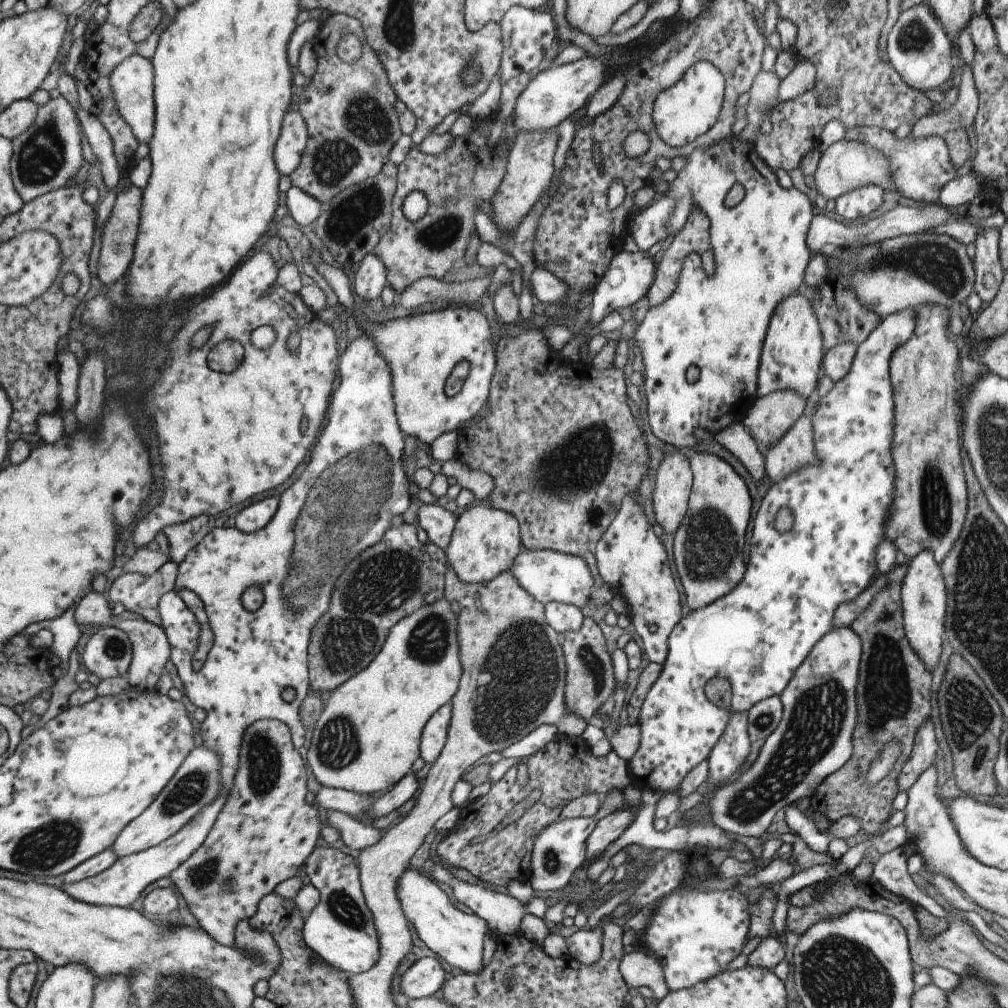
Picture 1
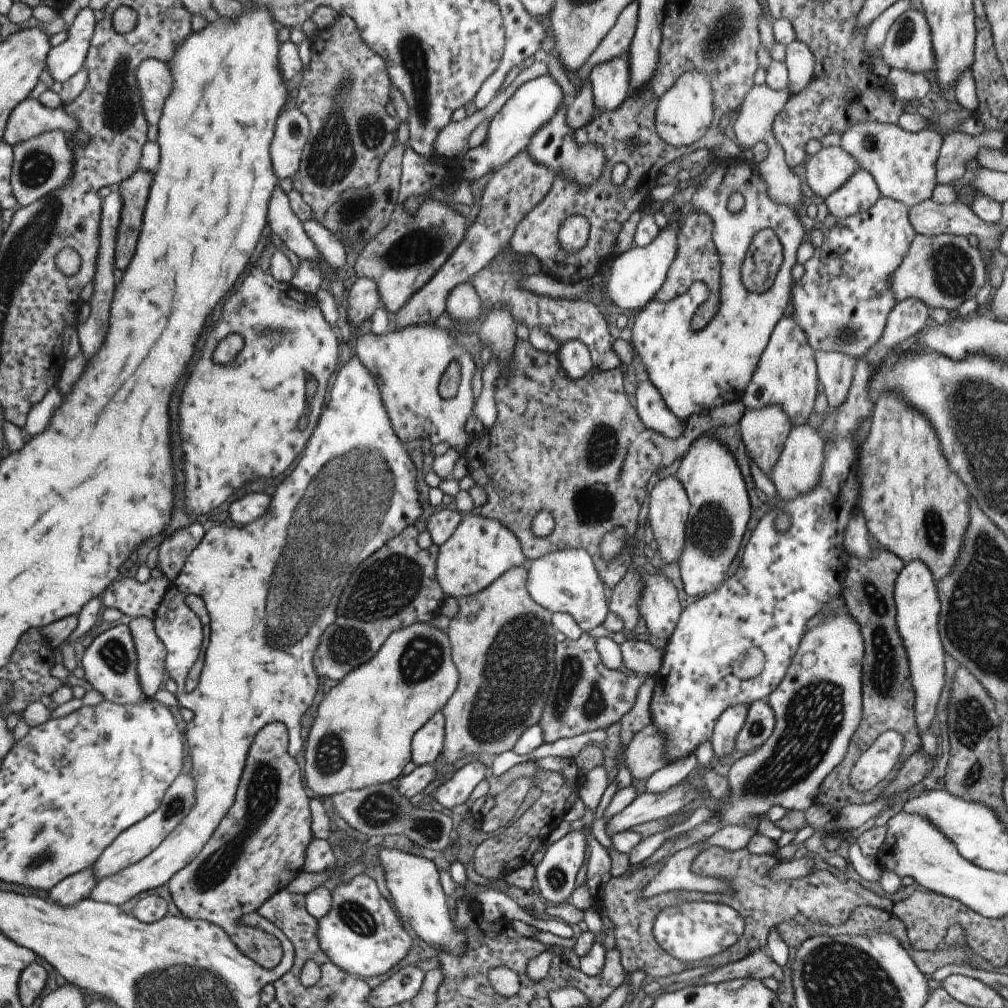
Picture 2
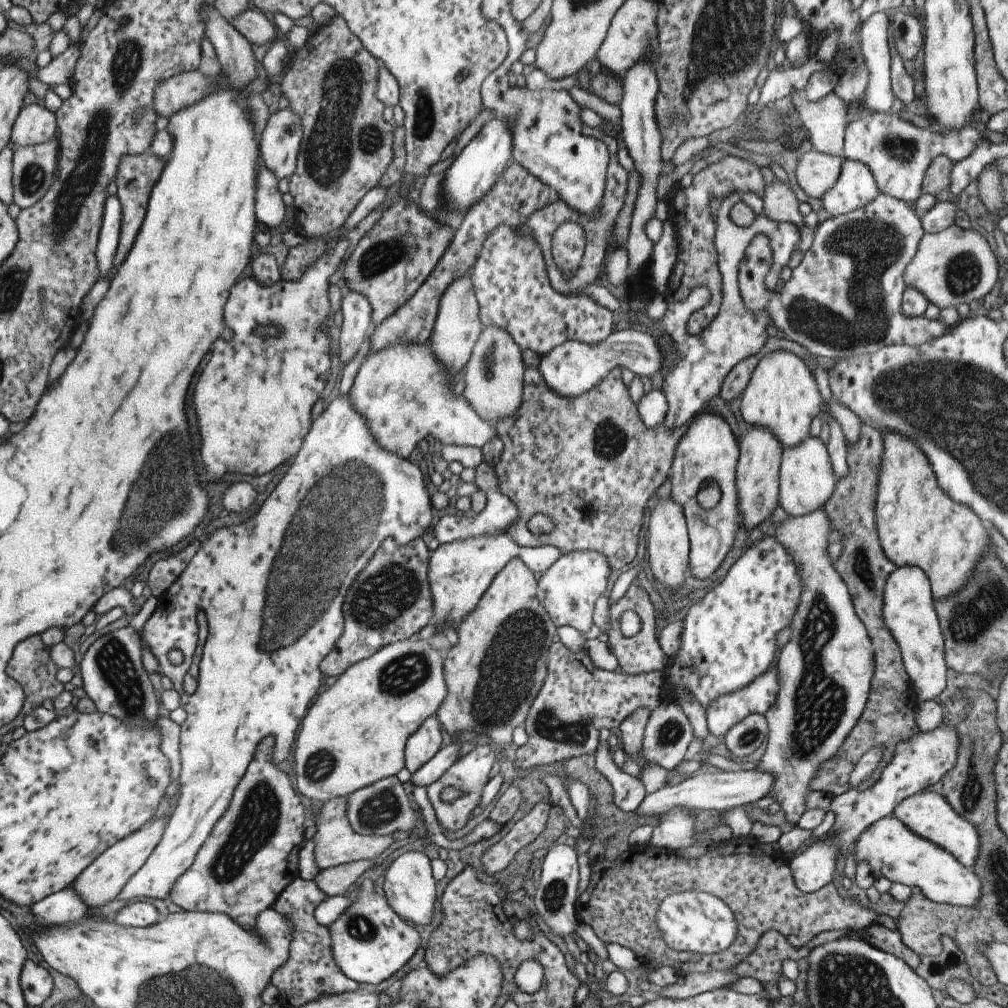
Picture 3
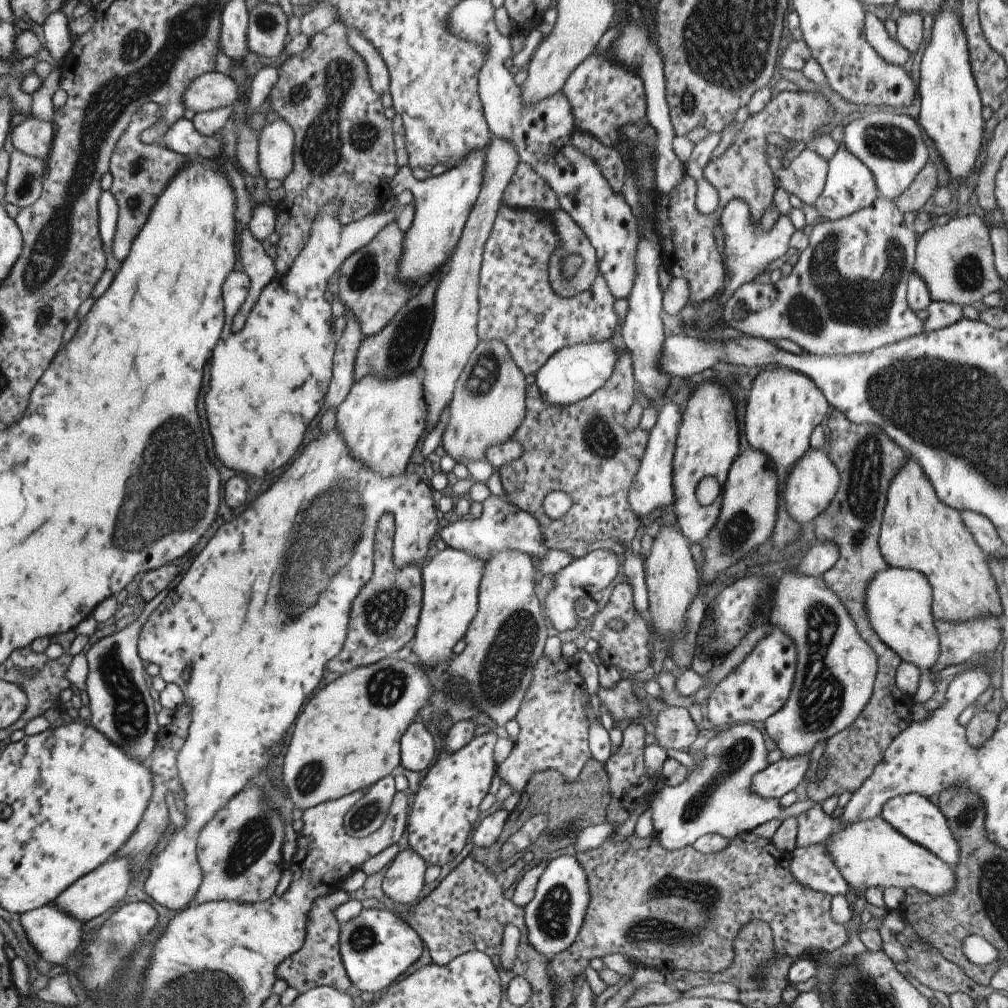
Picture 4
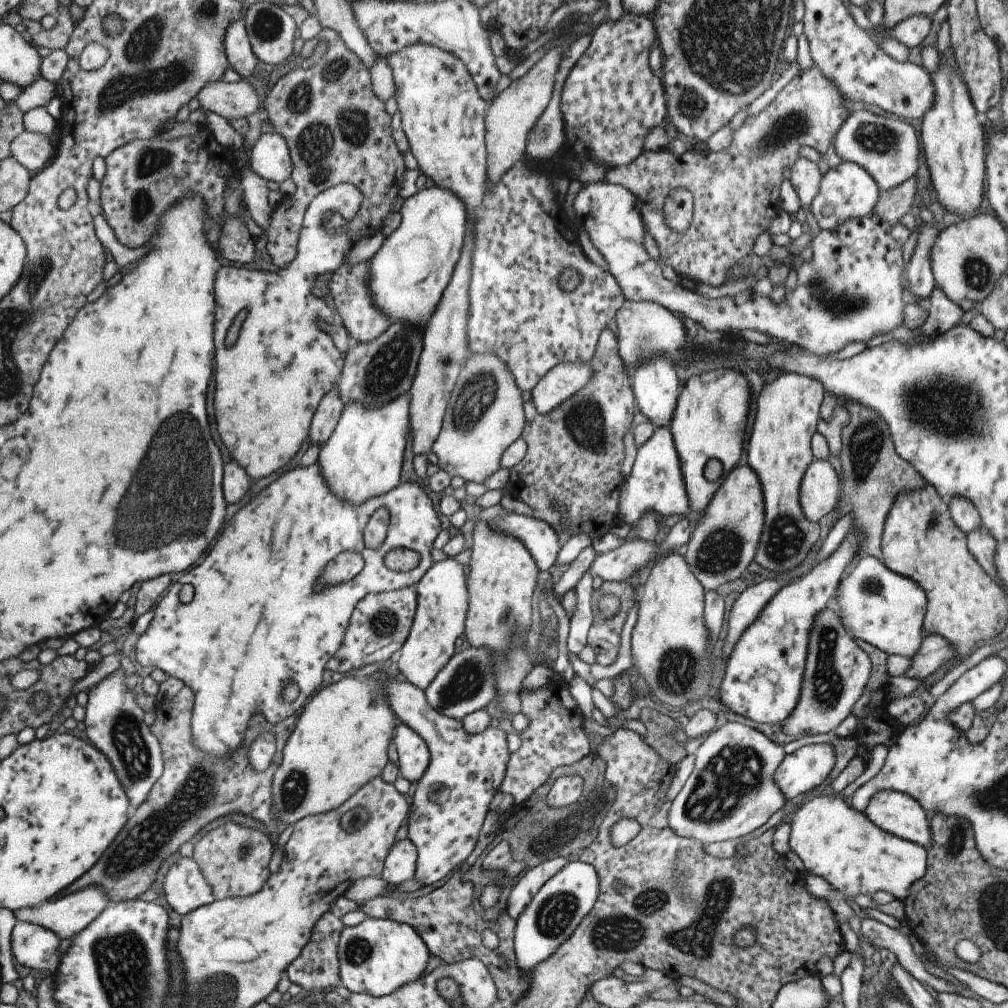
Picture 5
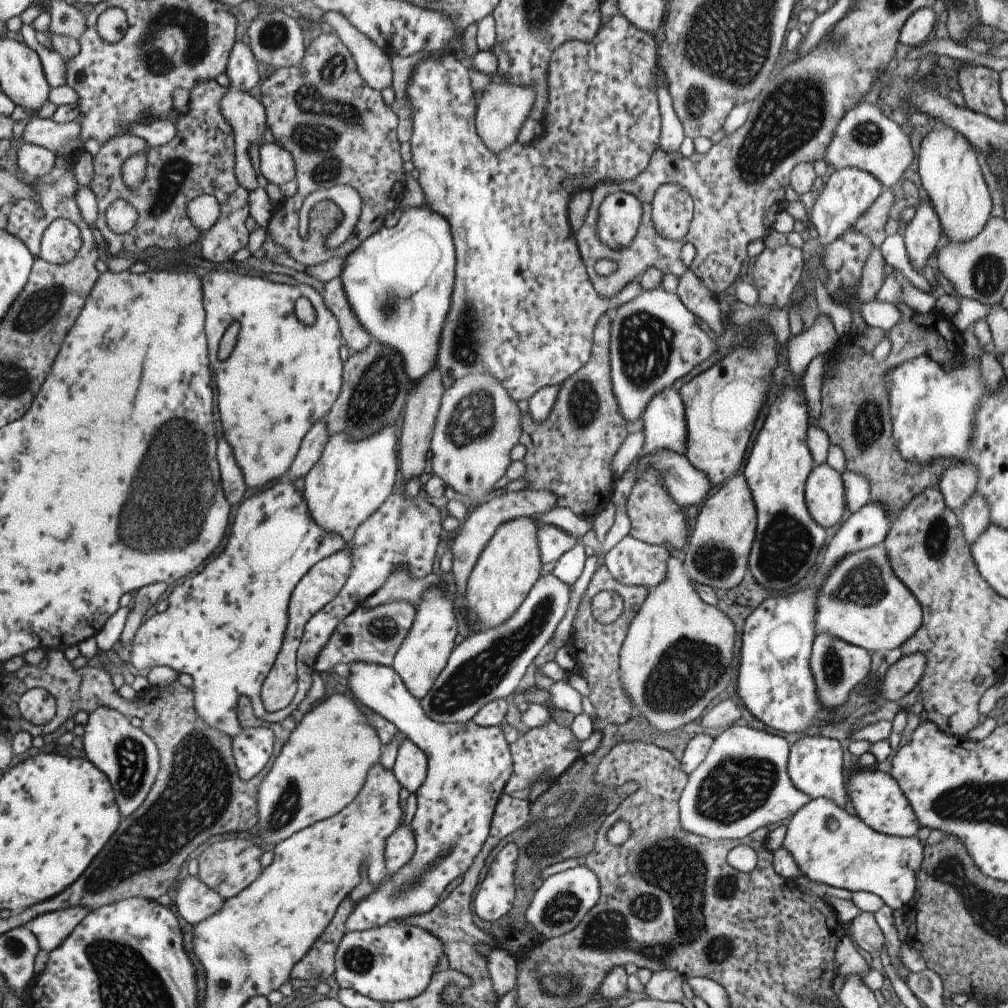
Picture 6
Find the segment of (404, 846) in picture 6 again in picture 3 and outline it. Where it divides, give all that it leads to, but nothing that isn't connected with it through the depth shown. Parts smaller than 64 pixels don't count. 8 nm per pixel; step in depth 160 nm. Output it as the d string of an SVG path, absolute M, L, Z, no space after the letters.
M406 851L395 858L385 871L382 884L384 899L403 920L427 924L435 906L435 883L429 858L423 852Z

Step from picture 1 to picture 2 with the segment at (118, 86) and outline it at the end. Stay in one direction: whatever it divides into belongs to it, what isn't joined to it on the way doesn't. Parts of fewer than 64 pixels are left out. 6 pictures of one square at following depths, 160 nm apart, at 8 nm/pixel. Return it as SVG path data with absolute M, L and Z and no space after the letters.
M145 59L138 64L135 78L145 120L148 125L157 124L164 100L172 91L168 66L157 59Z

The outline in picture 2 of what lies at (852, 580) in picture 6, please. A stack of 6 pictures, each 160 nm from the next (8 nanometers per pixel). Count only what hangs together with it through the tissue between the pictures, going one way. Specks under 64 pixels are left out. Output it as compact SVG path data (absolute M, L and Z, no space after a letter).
M920 561L905 562L895 577L892 597L894 621L898 635L906 650L910 681L914 692L914 721L918 734L935 725L935 704L943 688L943 647L938 635L940 604L936 584L929 569Z

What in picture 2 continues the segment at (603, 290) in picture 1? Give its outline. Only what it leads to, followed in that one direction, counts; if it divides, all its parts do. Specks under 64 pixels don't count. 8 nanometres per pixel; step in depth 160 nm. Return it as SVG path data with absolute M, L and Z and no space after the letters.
M673 213L647 246L631 248L619 255L613 255L606 288L608 297L615 306L635 312L642 309L647 302L653 303L654 296L665 280L667 269L675 258L678 225L676 214Z

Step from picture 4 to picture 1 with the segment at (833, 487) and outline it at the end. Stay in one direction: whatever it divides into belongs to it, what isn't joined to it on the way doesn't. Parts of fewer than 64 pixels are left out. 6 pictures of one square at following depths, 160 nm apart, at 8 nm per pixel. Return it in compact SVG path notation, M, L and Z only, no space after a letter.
M801 415L774 445L763 449L763 456L765 475L768 476L769 480L773 483L778 483L798 468L812 462L814 459L814 446L810 417Z

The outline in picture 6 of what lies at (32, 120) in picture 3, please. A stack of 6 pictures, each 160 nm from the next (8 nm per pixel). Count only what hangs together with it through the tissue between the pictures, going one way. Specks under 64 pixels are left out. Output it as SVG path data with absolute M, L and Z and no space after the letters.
M23 142L16 150L15 164L23 174L35 180L53 168L56 157L50 150Z

